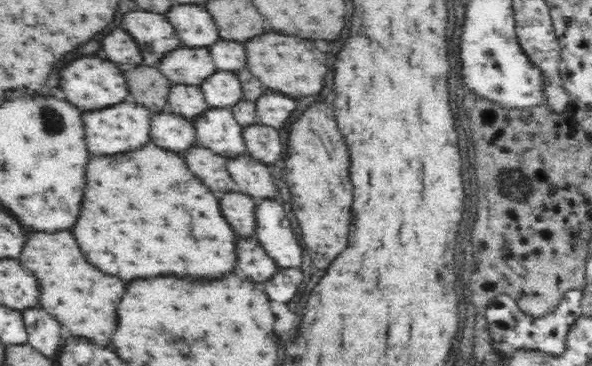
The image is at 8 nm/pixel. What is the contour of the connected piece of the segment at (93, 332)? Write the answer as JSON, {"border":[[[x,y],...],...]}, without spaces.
{"border":[[[35,232],[27,240],[27,248],[23,250],[21,264],[39,278],[43,296],[43,308],[53,314],[63,326],[73,330],[75,336],[91,338],[95,344],[109,346],[113,334],[117,330],[117,306],[125,294],[125,284],[117,276],[109,276],[97,270],[87,258],[81,254],[75,236],[69,232]]]}

